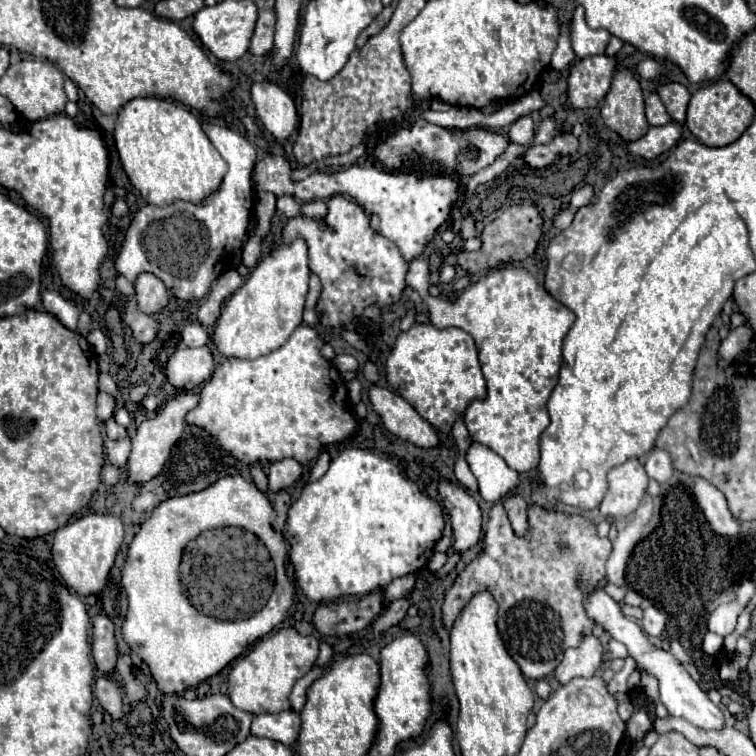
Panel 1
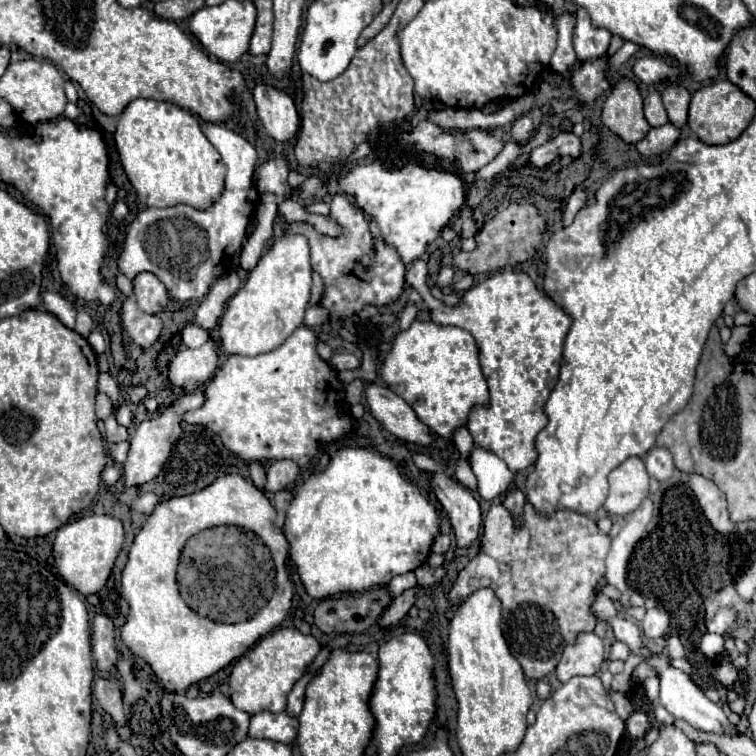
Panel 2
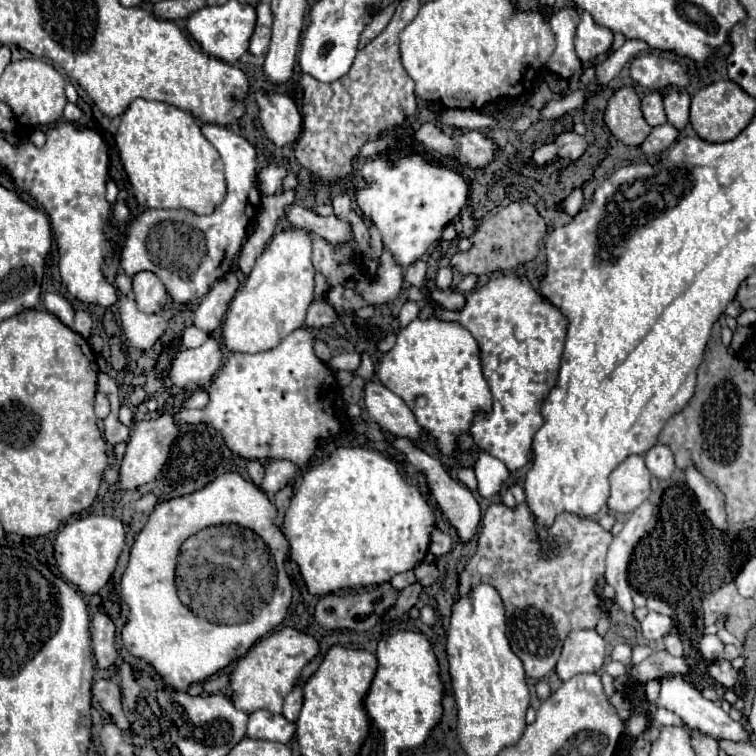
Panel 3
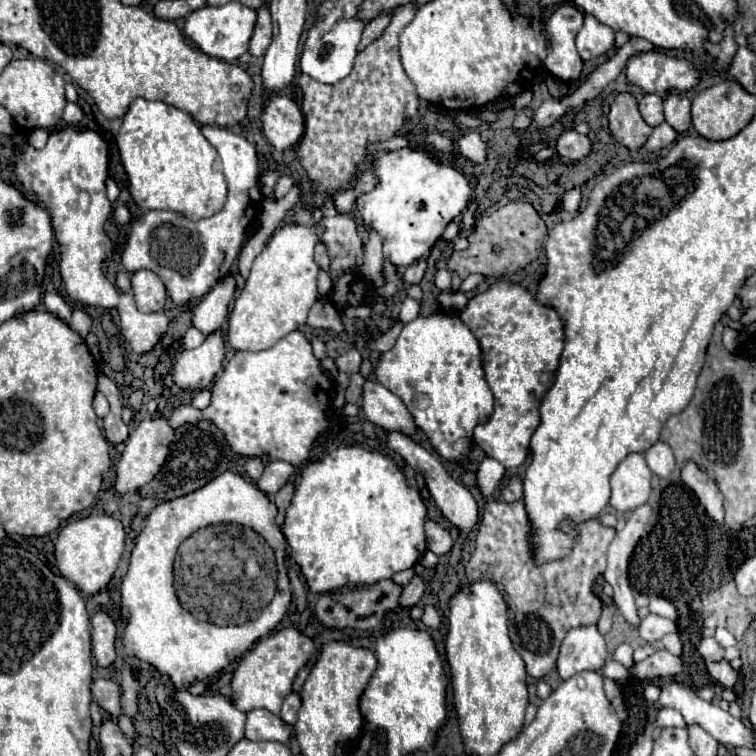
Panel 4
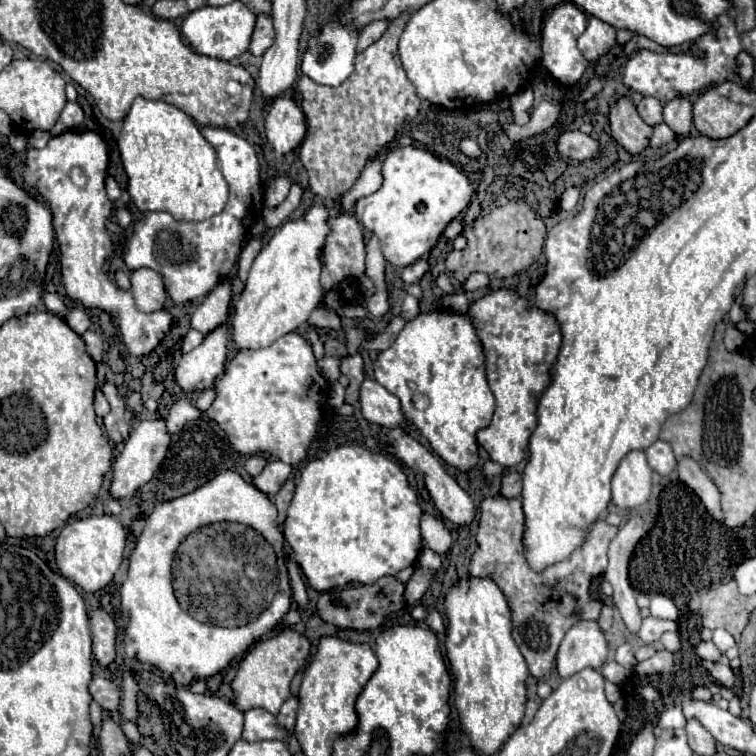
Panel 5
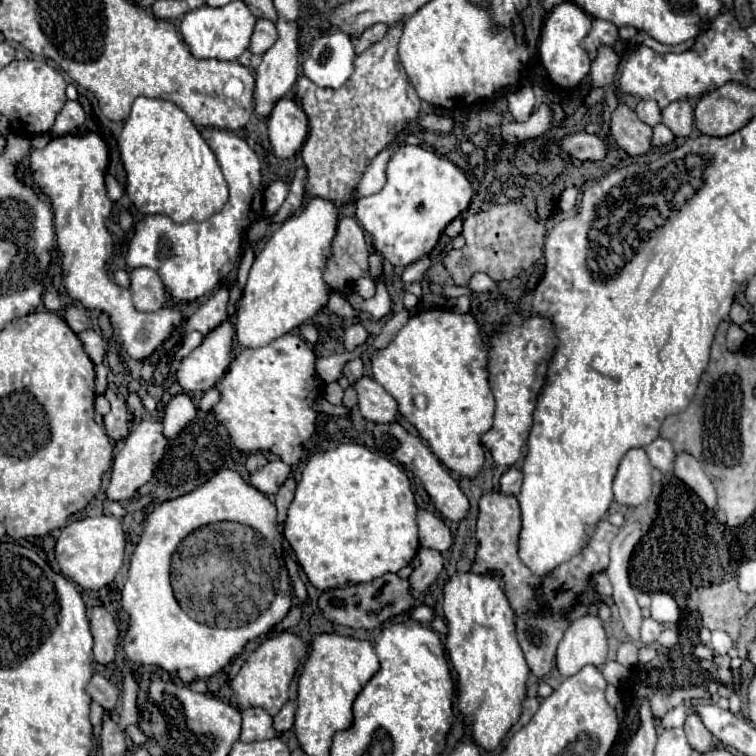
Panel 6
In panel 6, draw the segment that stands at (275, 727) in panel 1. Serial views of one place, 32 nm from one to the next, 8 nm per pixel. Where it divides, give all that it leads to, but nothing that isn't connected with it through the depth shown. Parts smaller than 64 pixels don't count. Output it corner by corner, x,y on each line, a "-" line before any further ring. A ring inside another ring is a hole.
248,708
242,712
242,742
256,742
256,740
268,740
282,736
274,728
274,718
264,712
262,708

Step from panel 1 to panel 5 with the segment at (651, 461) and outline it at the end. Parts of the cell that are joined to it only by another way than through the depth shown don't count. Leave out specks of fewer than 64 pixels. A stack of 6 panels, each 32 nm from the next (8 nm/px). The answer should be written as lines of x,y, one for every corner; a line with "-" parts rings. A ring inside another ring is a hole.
656,440
650,448
646,448
646,458
650,468
660,476
668,476
676,468
676,458
672,454
672,448
664,440

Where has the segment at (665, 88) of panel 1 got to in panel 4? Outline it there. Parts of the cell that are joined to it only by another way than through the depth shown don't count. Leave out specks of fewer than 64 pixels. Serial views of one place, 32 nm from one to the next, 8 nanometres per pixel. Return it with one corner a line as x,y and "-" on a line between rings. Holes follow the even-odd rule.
670,92
664,100
664,116
666,122
676,128
676,132
684,132
690,126
690,100
686,92

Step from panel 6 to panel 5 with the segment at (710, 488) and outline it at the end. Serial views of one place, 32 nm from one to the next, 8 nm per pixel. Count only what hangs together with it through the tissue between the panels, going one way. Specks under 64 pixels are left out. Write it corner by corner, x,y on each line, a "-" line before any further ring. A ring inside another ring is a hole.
682,458
678,462
678,474
680,474
680,480
690,486
698,498
702,500
702,504
706,506
708,514
722,522
722,508
720,508
720,492
716,488
716,484
706,476
706,472
700,468
700,464
692,458

